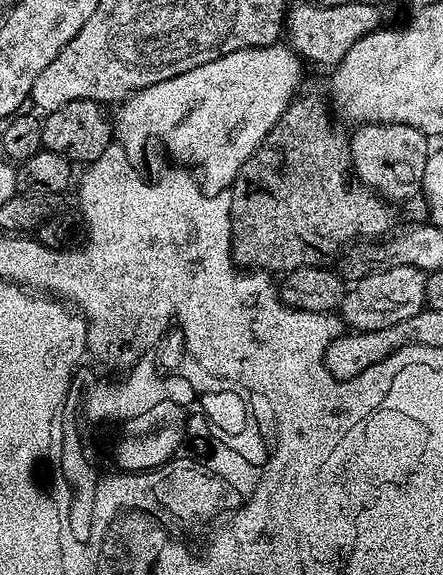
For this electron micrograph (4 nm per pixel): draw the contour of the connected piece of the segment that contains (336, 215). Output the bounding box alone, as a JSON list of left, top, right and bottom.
[230,94,393,273]

